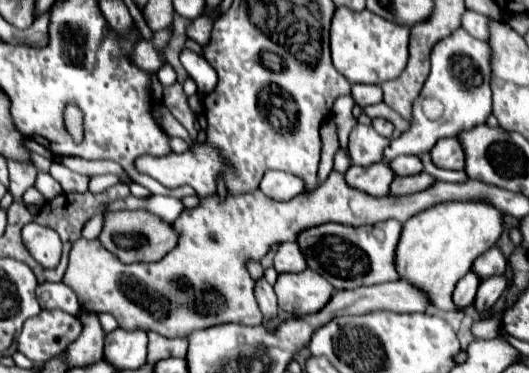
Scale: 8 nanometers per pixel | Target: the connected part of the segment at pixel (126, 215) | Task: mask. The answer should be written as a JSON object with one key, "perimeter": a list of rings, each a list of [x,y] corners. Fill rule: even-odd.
{"perimeter":[[[120,210],[120,212],[108,212],[106,214],[104,230],[98,236],[98,240],[108,252],[118,256],[118,260],[124,262],[124,264],[158,262],[158,260],[164,258],[164,254],[168,254],[178,244],[178,232],[172,228],[172,224],[168,224],[162,218],[150,214],[148,210]],[[122,234],[140,234],[144,238],[144,244],[140,244],[136,248],[122,248],[122,246],[116,244],[116,238],[122,236]]]}

